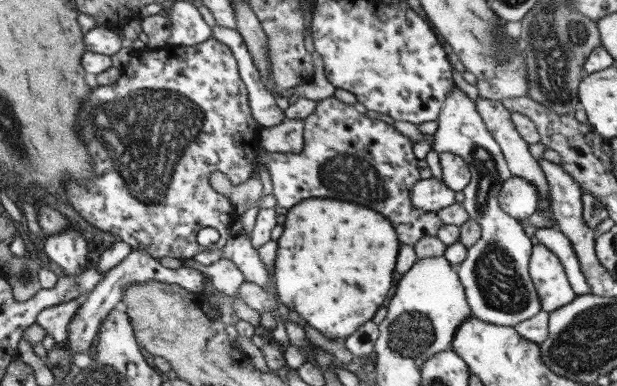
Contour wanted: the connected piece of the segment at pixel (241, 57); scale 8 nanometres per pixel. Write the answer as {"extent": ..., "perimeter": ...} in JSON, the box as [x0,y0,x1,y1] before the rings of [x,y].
{"extent":[210,24,284,127],"perimeter":[[[214,24],[210,30],[211,36],[220,43],[228,46],[232,53],[240,81],[246,89],[246,98],[250,109],[250,116],[260,127],[272,127],[278,125],[284,118],[284,113],[275,103],[275,99],[260,81],[260,75],[252,58],[243,44],[240,34],[231,28],[224,28]]]}

